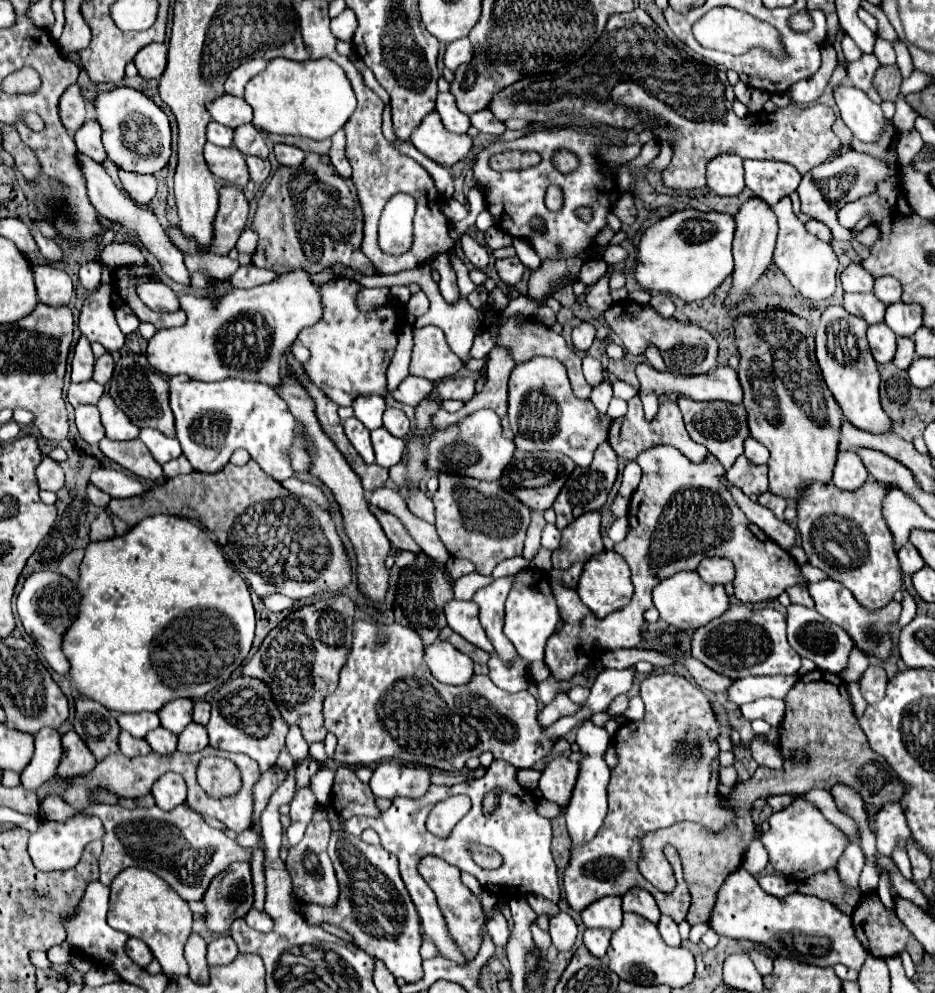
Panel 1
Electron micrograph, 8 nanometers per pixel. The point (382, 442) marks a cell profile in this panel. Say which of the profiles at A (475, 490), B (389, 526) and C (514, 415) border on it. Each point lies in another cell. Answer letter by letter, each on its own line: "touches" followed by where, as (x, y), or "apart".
A: apart
B: apart
C: apart

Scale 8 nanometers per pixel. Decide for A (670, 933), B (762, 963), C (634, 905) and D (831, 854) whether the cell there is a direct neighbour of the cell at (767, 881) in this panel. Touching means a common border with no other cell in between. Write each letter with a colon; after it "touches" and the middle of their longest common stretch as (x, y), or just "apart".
A: apart
B: apart
C: apart
D: touches (785, 876)

